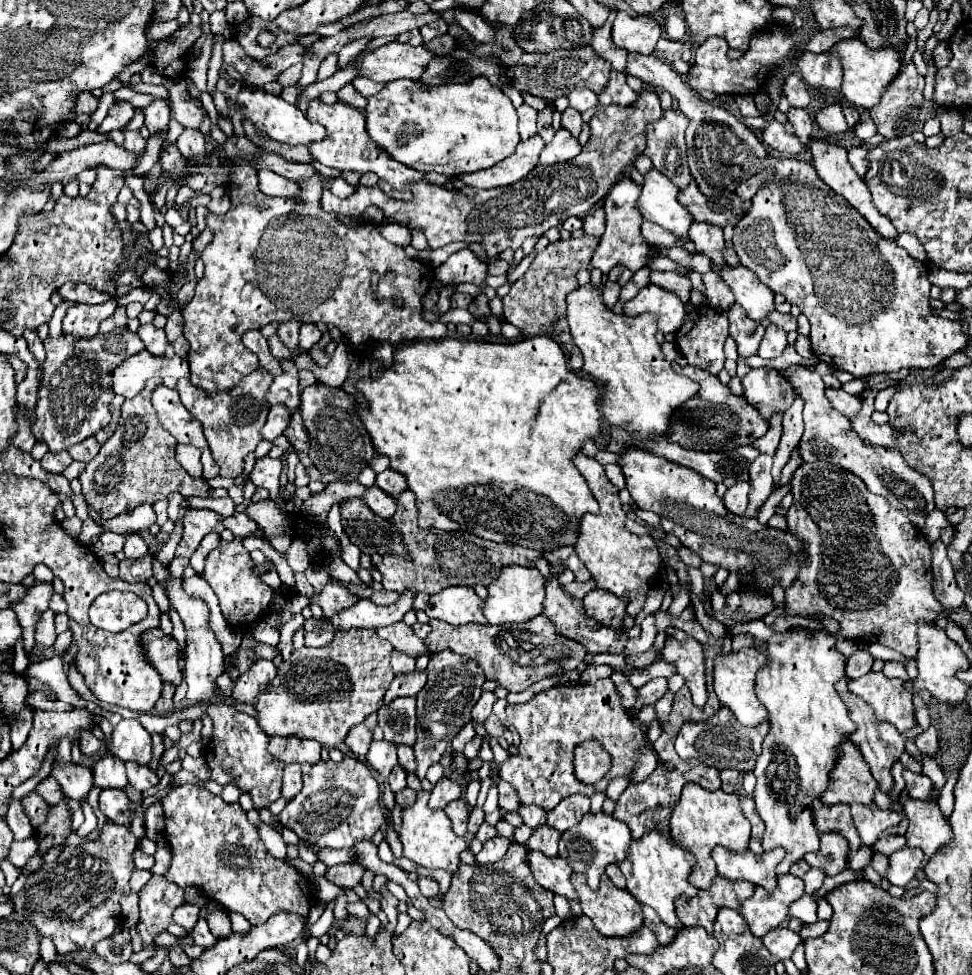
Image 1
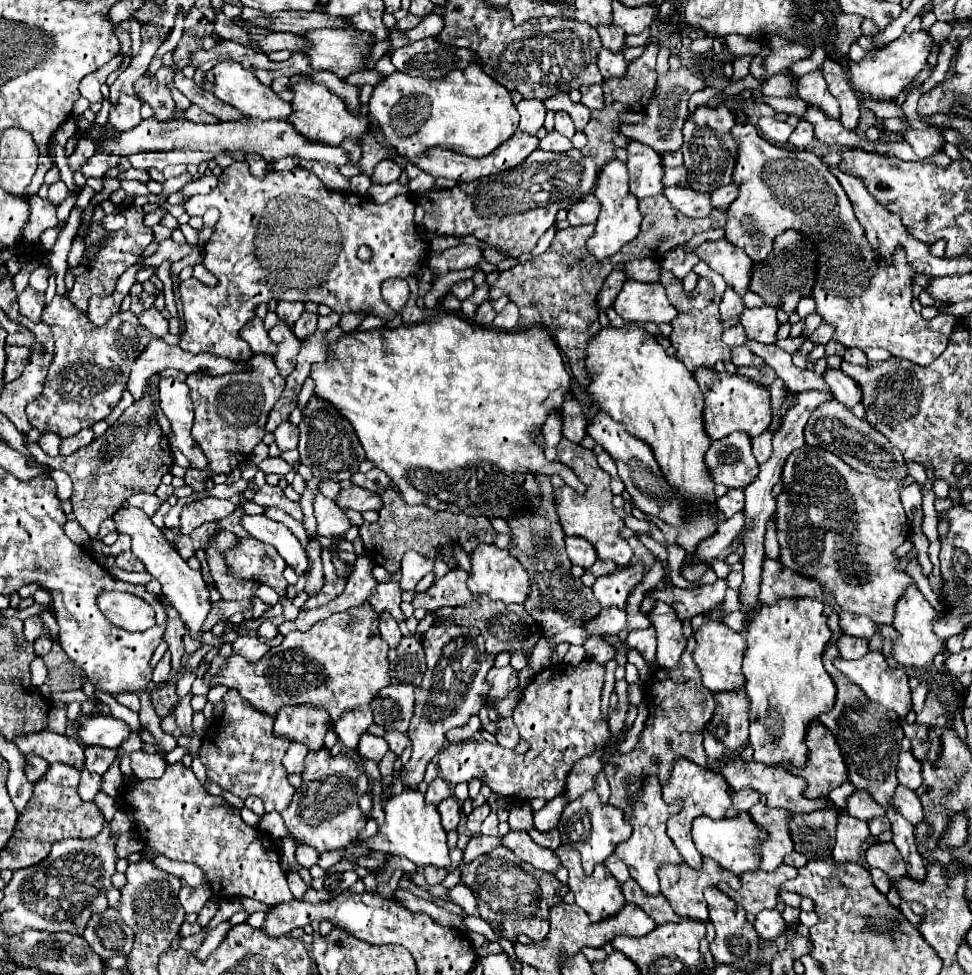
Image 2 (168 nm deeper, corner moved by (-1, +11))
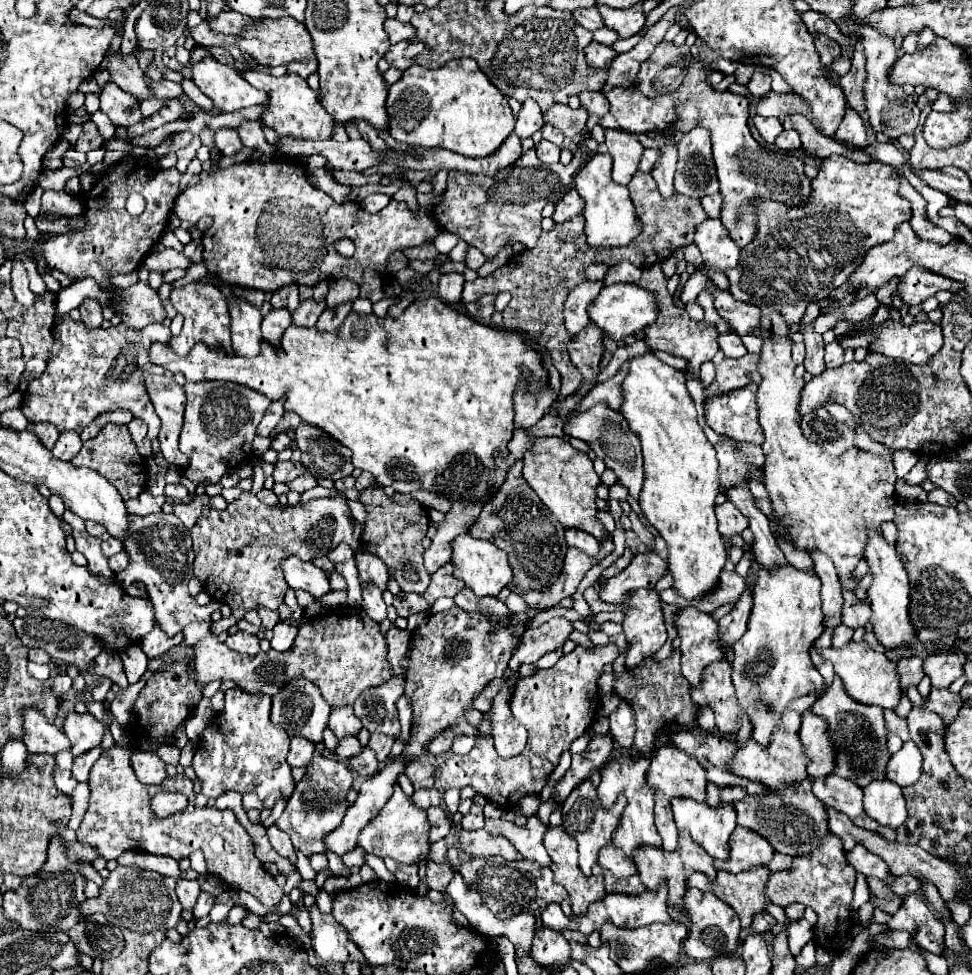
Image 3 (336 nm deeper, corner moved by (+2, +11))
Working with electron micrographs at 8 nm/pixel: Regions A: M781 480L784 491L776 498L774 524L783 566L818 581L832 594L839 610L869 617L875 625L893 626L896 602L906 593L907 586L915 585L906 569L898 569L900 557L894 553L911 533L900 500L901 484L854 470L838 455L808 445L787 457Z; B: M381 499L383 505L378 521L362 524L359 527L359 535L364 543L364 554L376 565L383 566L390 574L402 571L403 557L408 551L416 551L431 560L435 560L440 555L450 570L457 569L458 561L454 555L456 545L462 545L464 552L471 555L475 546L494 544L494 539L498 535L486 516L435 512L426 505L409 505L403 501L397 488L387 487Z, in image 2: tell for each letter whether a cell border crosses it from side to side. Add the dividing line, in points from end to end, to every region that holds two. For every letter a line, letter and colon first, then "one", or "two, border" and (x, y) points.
A: one
B: one

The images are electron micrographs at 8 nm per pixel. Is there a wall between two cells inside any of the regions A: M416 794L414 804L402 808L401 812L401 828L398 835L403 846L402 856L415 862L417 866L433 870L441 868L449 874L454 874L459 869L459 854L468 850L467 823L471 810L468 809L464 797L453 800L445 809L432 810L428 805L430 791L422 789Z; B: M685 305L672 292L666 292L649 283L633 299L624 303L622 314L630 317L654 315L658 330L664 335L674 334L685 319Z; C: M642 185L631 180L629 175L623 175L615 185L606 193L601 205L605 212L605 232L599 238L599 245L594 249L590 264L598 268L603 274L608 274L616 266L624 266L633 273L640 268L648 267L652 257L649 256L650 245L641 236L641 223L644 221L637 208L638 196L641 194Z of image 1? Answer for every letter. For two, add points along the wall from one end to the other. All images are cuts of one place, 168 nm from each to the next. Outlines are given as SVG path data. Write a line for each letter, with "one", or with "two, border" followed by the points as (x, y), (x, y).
A: two, border (444, 809), (443, 811), (449, 820), (450, 828), (457, 835), (466, 837)
B: one
C: one

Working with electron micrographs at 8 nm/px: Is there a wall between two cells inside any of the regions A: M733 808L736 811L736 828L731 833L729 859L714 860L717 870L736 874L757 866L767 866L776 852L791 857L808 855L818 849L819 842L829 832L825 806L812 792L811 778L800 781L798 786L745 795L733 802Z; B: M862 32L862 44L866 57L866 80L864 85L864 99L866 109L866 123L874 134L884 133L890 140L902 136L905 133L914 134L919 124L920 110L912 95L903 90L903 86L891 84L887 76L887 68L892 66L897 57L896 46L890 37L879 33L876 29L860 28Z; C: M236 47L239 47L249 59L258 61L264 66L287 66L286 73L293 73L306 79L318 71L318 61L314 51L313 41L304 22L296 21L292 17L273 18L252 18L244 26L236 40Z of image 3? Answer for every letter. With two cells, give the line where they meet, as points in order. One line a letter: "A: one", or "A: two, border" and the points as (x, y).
A: two, border (736, 826), (744, 826), (756, 832), (776, 851)
B: one
C: two, border (315, 58), (308, 57), (303, 60), (295, 60), (285, 65)

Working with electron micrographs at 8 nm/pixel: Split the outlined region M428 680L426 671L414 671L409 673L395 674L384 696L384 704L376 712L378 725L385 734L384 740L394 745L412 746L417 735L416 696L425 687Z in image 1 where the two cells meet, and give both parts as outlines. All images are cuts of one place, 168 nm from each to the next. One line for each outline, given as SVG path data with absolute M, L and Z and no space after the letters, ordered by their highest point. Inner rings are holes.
M414 671L409 673L395 674L387 692L384 696L384 703L399 699L399 697L416 697L420 690L425 687L428 680L426 671Z
M399 697L399 699L390 701L389 704L384 703L376 714L378 716L378 725L385 734L384 740L394 745L413 747L417 735L416 697Z

